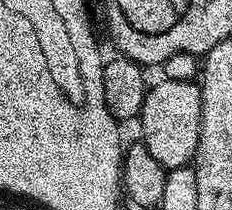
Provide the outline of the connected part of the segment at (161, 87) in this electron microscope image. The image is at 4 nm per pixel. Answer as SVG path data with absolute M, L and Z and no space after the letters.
M163 77L149 87L142 105L141 145L152 152L152 156L164 169L175 170L193 163L196 144L200 140L200 116L202 115L202 88L197 81L172 80Z

